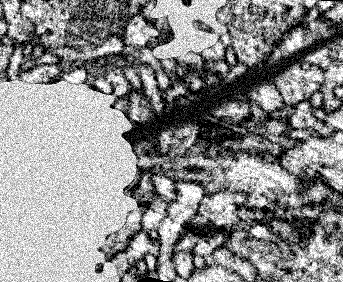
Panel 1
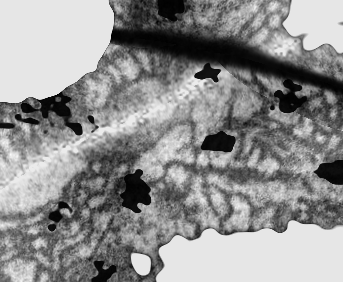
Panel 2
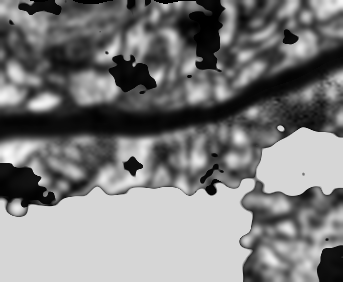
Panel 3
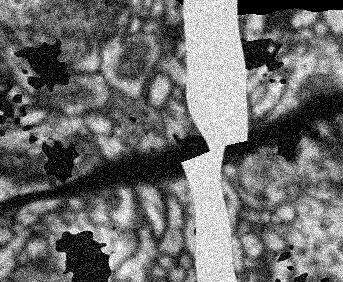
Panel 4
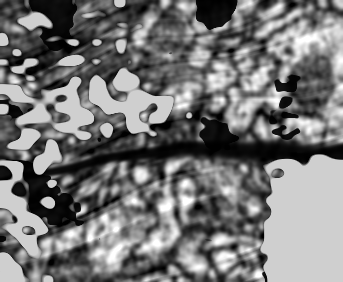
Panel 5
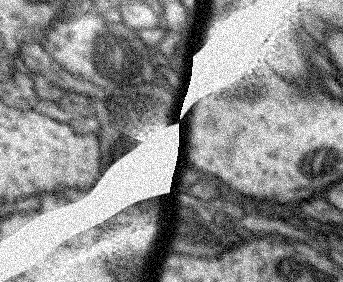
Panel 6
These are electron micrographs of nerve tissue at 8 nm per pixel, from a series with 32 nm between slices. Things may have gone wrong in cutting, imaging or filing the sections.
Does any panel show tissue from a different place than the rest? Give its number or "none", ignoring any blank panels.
6

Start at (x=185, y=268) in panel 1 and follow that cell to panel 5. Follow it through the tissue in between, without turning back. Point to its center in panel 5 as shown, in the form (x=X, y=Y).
(x=225, y=260)

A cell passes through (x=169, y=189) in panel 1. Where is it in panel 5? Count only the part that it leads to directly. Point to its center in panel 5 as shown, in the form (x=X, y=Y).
(x=186, y=187)

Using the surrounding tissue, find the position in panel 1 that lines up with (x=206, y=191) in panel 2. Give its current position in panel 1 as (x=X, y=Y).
(x=155, y=181)

